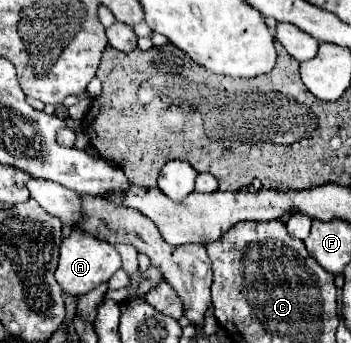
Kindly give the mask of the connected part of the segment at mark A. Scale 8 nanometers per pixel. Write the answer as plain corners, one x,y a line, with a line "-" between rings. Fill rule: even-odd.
72,230
68,236
62,238
56,280
64,288
64,292
68,292
72,296
88,294
98,284
108,282
118,268
120,268
120,256
118,256
116,248
110,246
108,242
96,240
94,236
90,236
88,232
82,232
82,230

